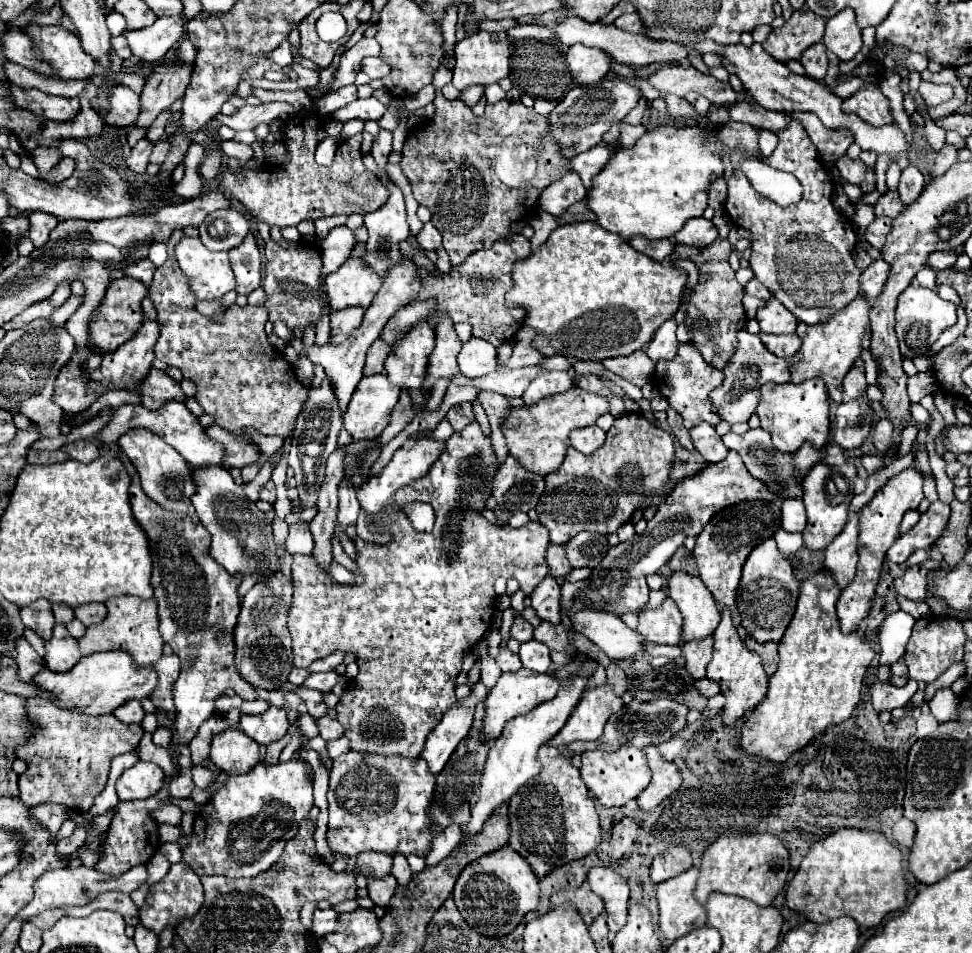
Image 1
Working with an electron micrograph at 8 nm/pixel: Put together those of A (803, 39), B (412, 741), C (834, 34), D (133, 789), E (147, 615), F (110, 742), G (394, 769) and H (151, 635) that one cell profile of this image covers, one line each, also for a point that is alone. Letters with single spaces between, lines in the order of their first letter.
A
B
C
D
E H
F
G

